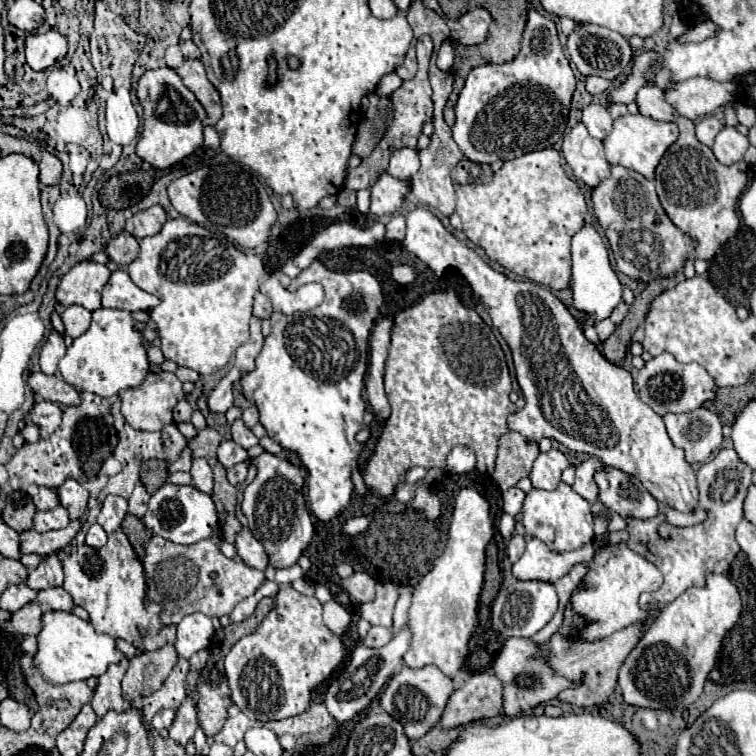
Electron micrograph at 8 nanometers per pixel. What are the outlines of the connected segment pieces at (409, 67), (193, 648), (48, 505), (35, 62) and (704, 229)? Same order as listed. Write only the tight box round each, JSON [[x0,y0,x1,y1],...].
[[396,48,416,80],[176,612,214,658],[34,486,60,510],[26,30,68,72],[656,116,748,260]]

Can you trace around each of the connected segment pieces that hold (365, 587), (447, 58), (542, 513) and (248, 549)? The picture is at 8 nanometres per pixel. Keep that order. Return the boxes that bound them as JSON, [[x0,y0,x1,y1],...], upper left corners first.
[[342,572,376,604],[436,40,454,70],[522,484,594,552],[236,493,268,570]]

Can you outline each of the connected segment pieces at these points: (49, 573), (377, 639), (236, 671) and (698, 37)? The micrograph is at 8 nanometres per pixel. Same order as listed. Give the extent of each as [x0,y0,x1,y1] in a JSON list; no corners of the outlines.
[[26,554,64,590],[364,626,392,648],[226,586,344,722],[678,20,718,42]]

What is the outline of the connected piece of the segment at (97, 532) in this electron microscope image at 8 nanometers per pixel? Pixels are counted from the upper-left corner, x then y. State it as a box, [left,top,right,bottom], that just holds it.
[86,524,106,548]

